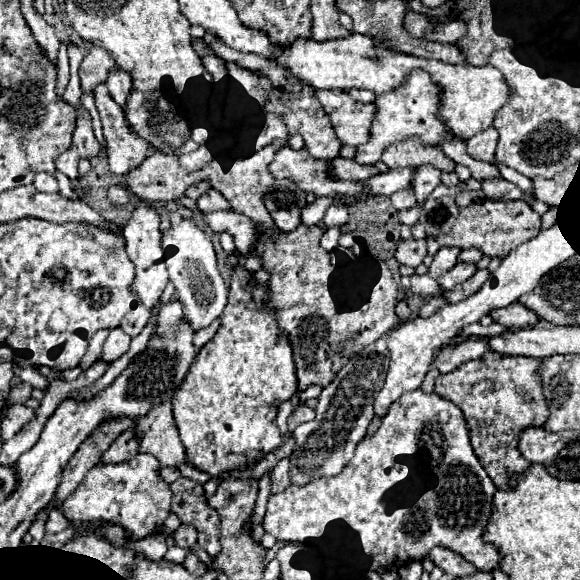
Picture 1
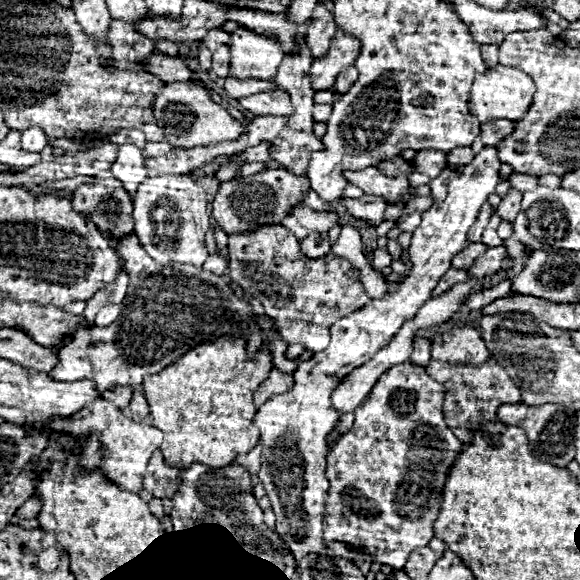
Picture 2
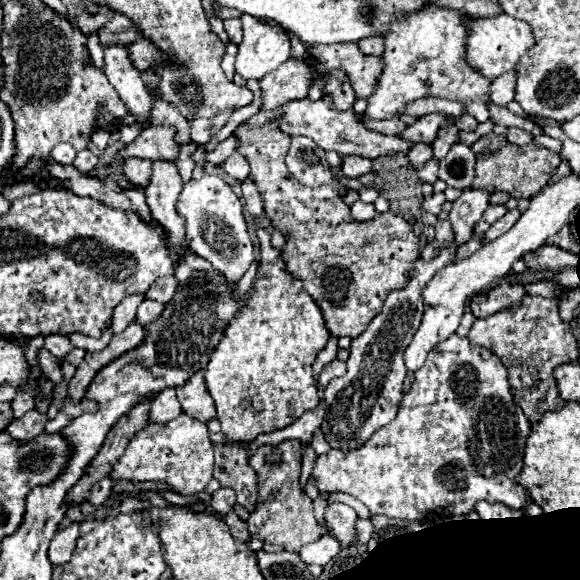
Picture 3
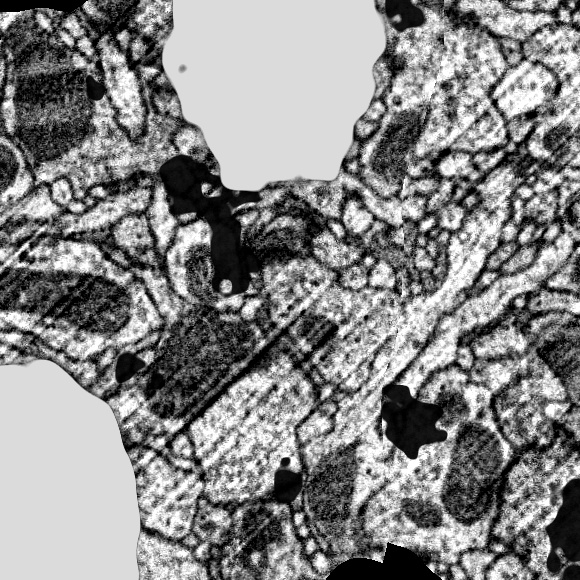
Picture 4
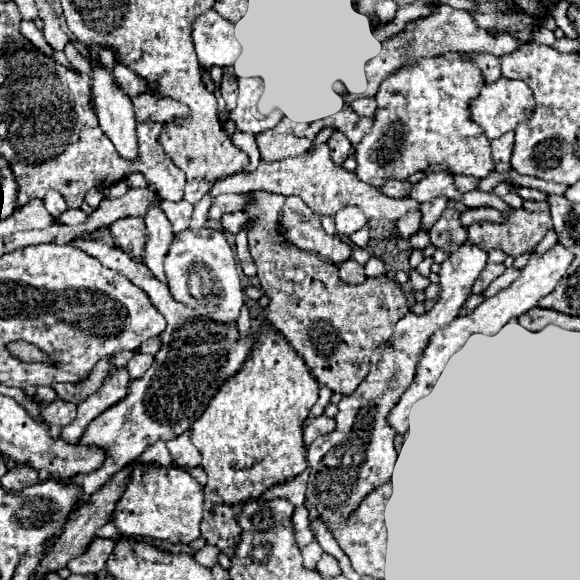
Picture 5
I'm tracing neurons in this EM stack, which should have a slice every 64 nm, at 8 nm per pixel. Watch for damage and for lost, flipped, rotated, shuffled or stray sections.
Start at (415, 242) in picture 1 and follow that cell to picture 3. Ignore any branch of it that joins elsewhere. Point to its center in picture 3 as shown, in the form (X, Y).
(434, 204)

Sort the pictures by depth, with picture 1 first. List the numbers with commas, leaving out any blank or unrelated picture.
1, 3, 5, 4, 2

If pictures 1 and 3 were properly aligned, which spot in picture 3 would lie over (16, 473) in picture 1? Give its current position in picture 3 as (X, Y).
(55, 447)

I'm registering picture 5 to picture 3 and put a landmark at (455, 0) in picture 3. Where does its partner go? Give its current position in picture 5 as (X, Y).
(451, 61)

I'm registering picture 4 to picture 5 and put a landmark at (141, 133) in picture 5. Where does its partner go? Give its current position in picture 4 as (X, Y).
(152, 128)

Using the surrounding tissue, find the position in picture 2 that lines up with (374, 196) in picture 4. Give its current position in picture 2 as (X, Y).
(345, 163)

